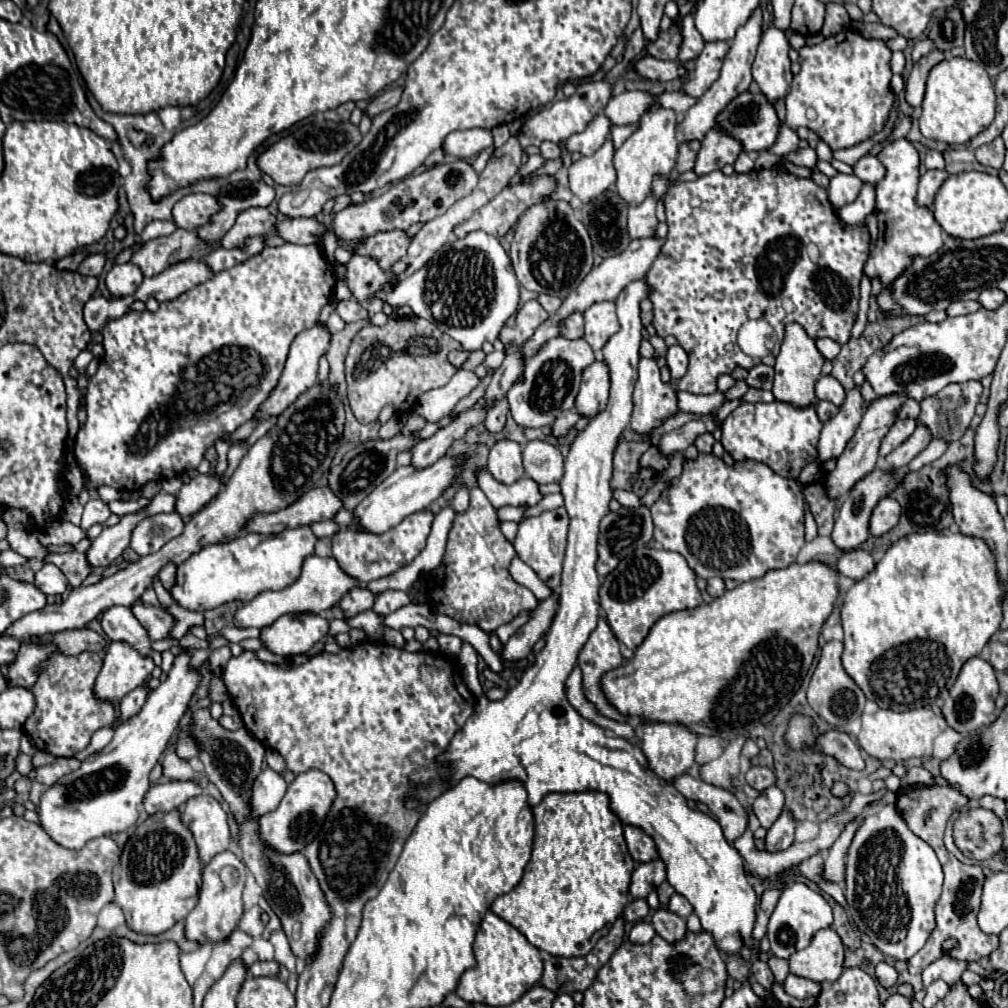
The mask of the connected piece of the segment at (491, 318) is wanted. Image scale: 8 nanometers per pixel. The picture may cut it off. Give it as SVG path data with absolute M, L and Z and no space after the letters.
M474 231L466 239L446 243L426 267L398 283L390 293L376 295L376 299L392 307L408 305L418 317L428 319L440 331L460 341L460 351L450 355L450 363L460 367L468 355L480 351L486 341L494 343L500 329L516 313L518 281L500 241L484 231Z

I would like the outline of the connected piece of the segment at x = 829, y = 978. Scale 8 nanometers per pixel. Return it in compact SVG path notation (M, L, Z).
M818 931L812 943L790 955L790 973L826 985L834 983L844 971L844 947L840 937L832 931Z

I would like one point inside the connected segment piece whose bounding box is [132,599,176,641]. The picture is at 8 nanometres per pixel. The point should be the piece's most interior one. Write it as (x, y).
(159, 623)

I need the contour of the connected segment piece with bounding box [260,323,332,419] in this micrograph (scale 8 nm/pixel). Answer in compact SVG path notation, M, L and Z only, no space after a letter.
M316 323L314 327L304 329L302 333L296 335L296 339L292 341L288 359L286 359L286 367L284 367L282 377L278 381L278 387L274 389L274 395L270 395L270 399L266 403L262 403L262 407L260 407L262 419L282 413L288 405L292 405L298 399L298 395L302 395L306 389L310 389L318 381L318 361L322 355L326 355L330 339L332 339L330 329L326 325L320 325L320 323Z

